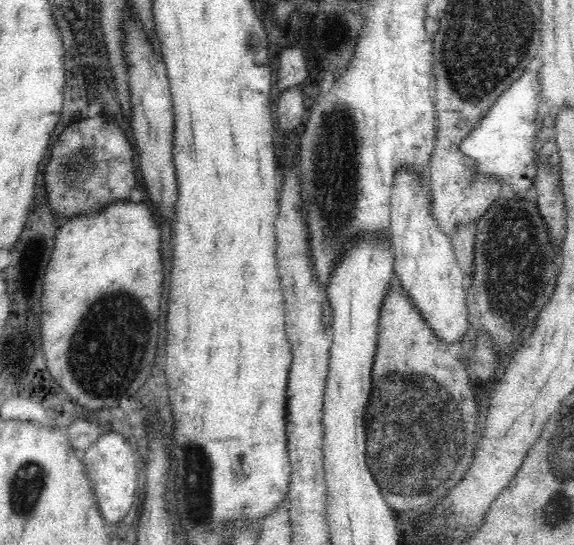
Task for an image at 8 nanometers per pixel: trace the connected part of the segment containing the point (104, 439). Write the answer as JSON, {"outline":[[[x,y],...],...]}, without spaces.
{"outline":[[[111,432],[101,435],[86,450],[85,458],[82,459],[84,473],[90,480],[90,485],[95,495],[95,502],[103,520],[110,529],[121,528],[121,522],[133,502],[135,502],[135,478],[137,478],[137,466],[135,456],[124,435]]]}

